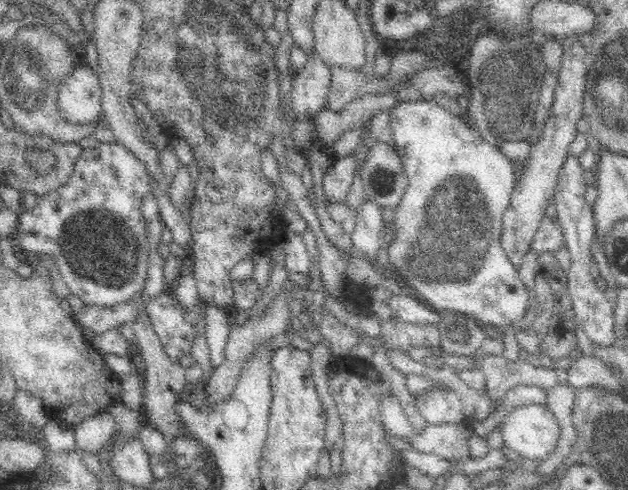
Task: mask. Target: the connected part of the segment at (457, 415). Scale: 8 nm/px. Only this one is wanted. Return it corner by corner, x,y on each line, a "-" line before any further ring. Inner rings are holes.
434,388
422,396
417,395
415,405
427,426
461,423
467,418
460,397
451,389

